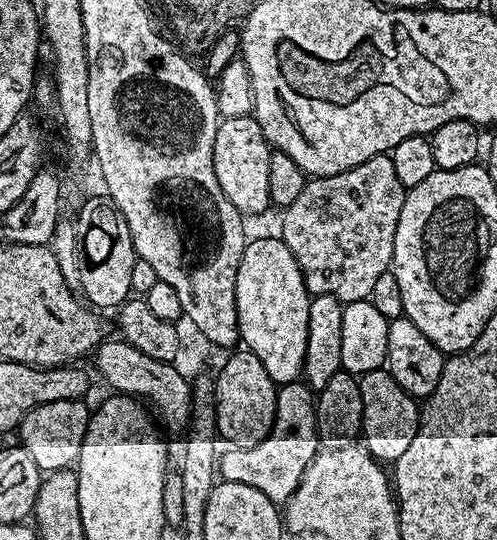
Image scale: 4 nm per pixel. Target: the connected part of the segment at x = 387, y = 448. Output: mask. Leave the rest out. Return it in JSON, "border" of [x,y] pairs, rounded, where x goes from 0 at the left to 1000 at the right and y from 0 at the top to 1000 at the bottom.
{"border":[[[775,681],[724,694],[722,726],[730,733],[730,785],[726,787],[730,824],[759,856],[797,857],[799,848],[811,844],[811,837],[819,837],[827,815],[835,815],[843,780],[841,739],[811,726],[811,719],[795,711],[795,704]]]}

